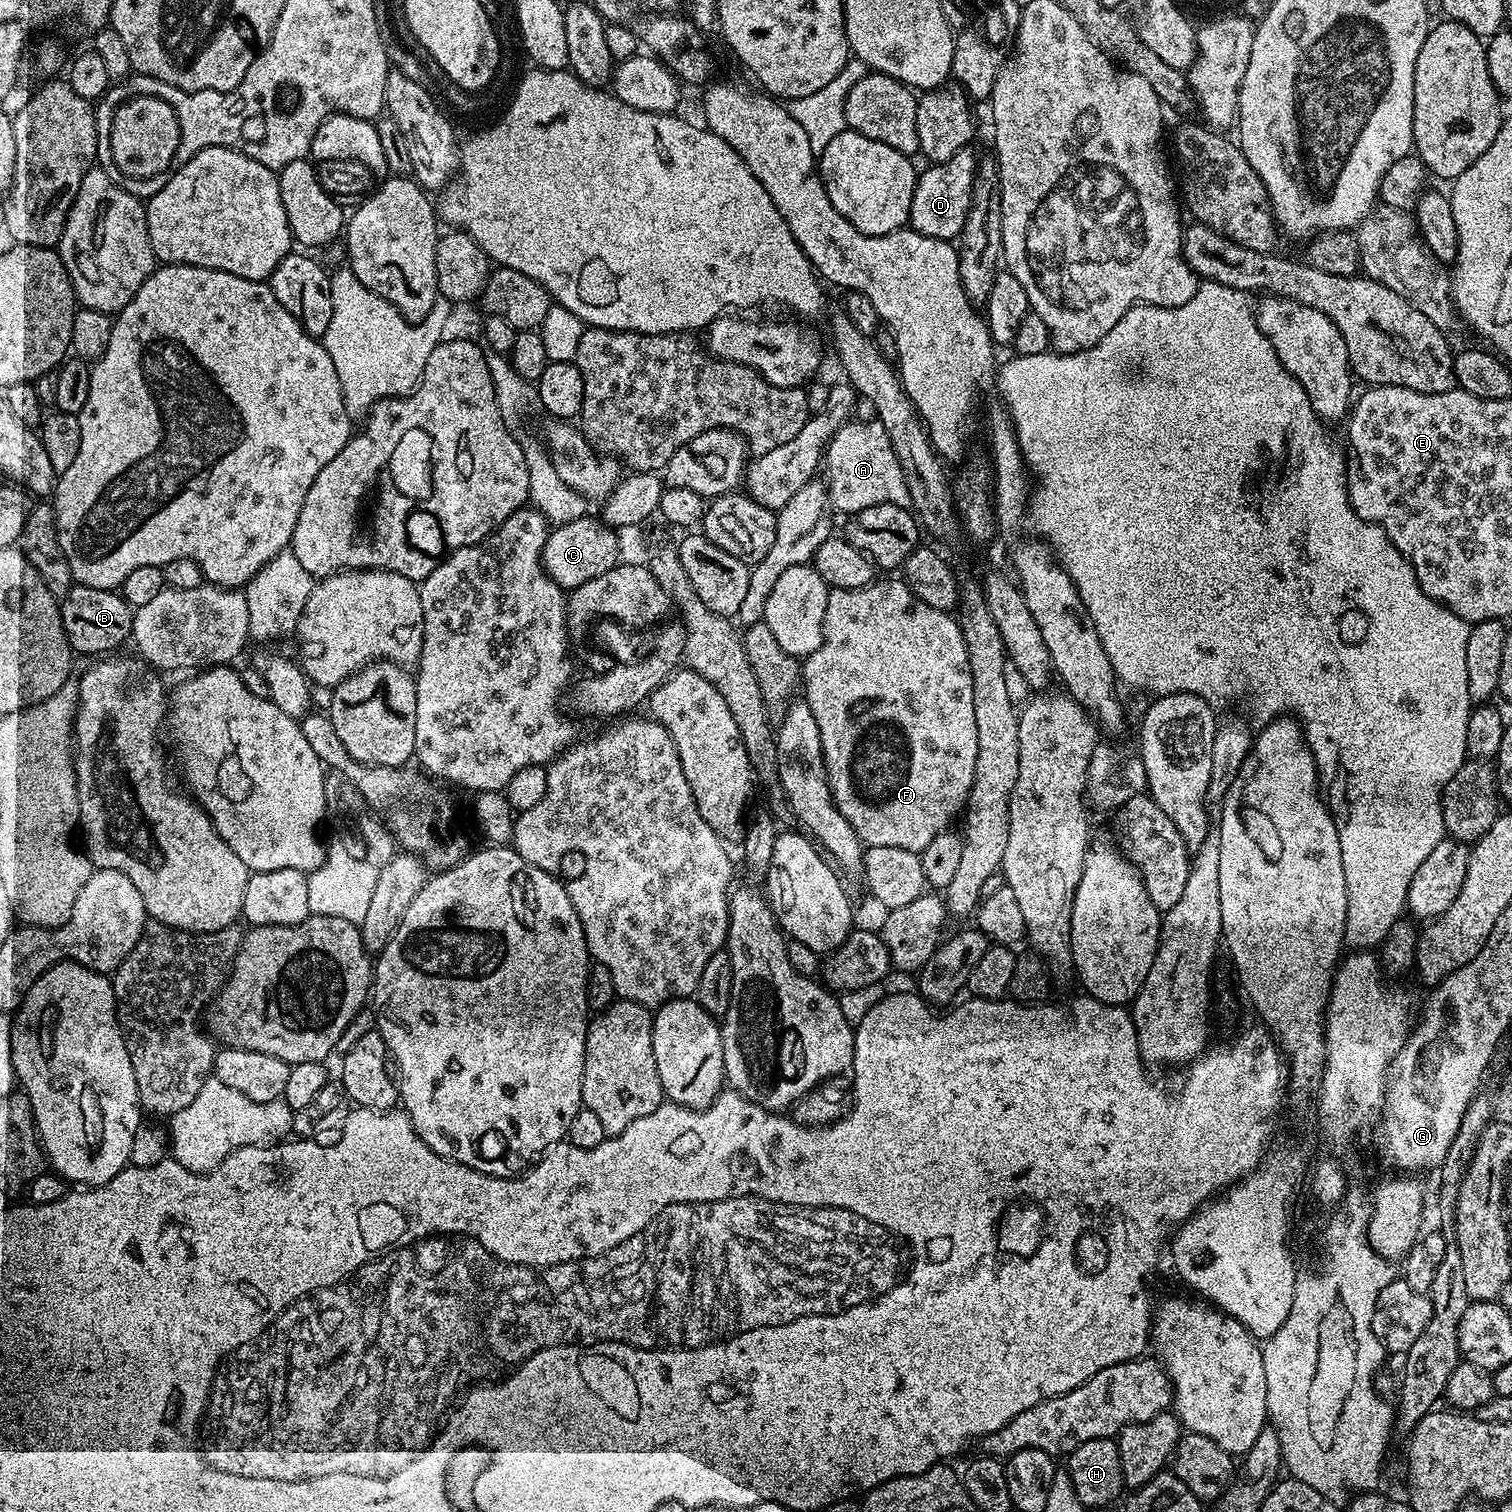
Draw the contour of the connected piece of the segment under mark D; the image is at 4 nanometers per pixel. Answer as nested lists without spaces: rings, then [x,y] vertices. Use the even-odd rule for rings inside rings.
[[[971,147],[958,150],[954,158],[946,158],[946,162],[941,164],[929,163],[928,169],[925,172],[923,169],[917,175],[908,215],[908,224],[913,232],[949,242],[959,237],[966,222],[966,214],[972,205],[972,187],[978,163],[977,153],[972,151]]]

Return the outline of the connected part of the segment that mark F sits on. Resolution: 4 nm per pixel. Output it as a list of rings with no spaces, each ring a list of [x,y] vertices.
[[[903,579],[884,580],[867,584],[864,588],[842,590],[832,588],[826,602],[824,640],[803,661],[802,696],[808,701],[818,722],[818,734],[822,738],[822,754],[838,810],[846,818],[861,841],[868,846],[898,846],[917,854],[928,846],[932,839],[949,827],[952,815],[959,813],[968,803],[968,795],[974,782],[974,766],[978,758],[978,726],[974,726],[974,686],[970,678],[970,662],[960,620],[955,615],[938,610],[913,594]]]

